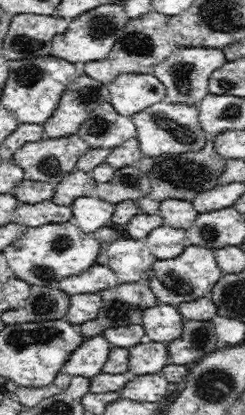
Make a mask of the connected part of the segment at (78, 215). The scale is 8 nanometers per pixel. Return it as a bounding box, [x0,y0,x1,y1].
[72,196,116,234]

